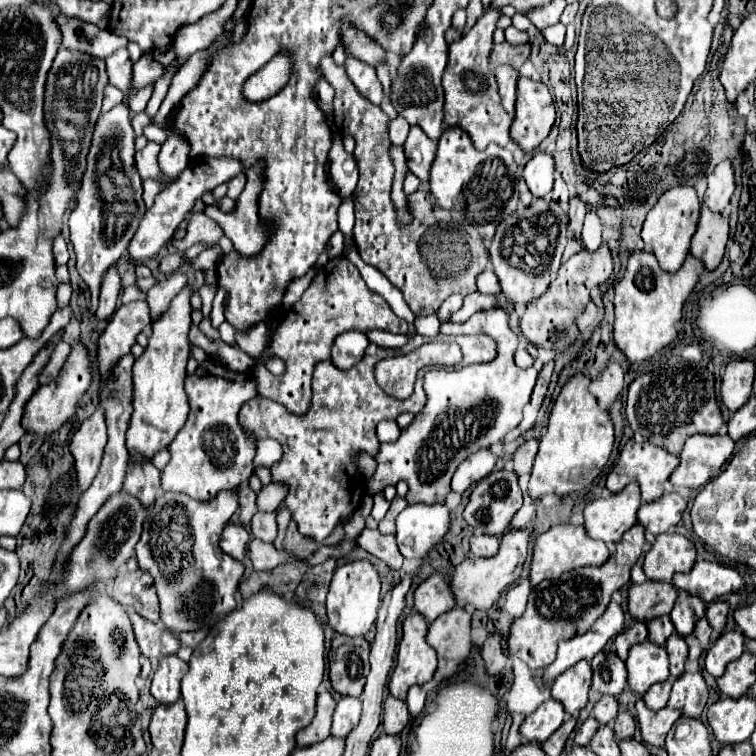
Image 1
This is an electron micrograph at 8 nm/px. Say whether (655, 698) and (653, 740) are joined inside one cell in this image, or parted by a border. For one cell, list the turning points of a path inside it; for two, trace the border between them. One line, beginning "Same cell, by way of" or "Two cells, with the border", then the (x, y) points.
Two cells, with the border (642, 699), (644, 699), (646, 706), (650, 710), (658, 711), (662, 708), (667, 707)

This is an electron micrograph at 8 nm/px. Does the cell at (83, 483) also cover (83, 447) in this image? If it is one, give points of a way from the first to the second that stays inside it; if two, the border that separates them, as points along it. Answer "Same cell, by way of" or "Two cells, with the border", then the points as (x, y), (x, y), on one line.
Same cell, by way of (86, 465)

